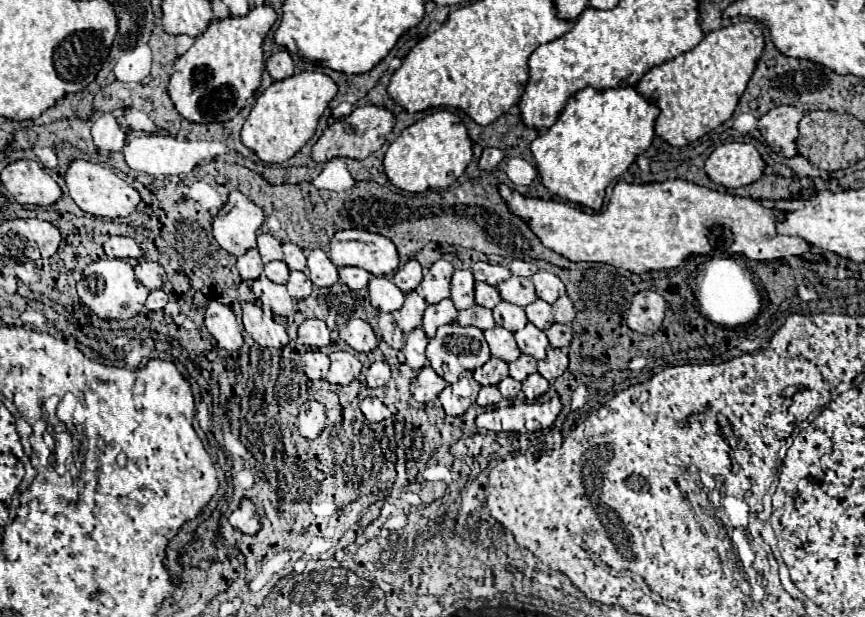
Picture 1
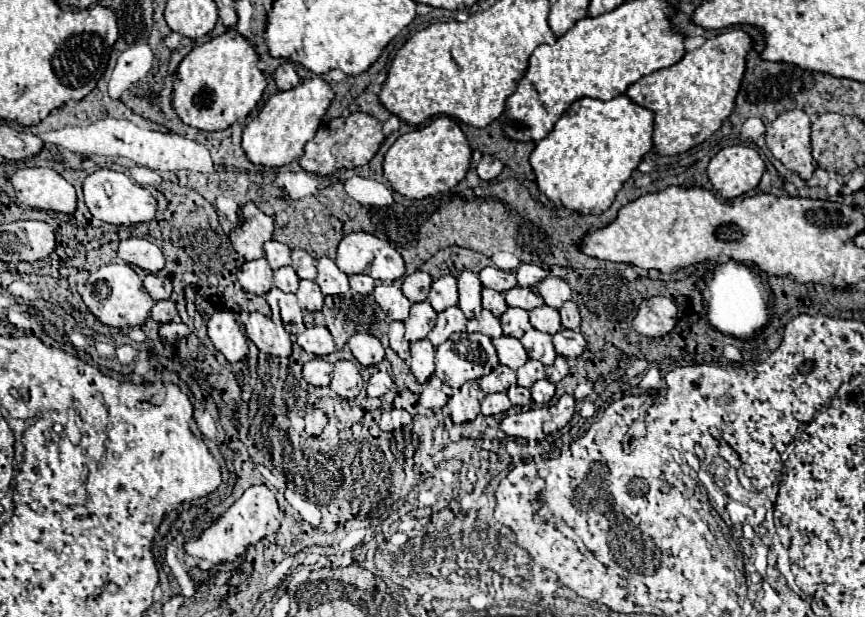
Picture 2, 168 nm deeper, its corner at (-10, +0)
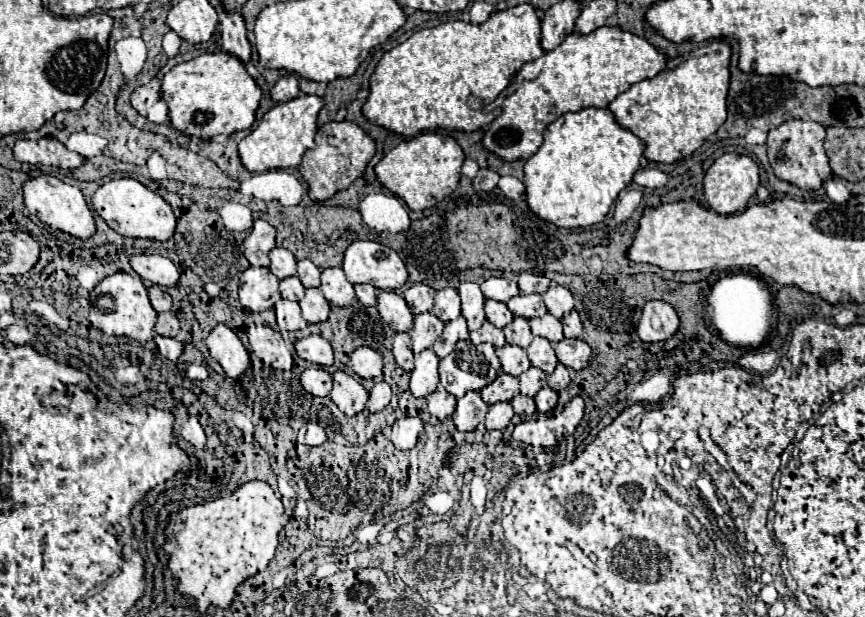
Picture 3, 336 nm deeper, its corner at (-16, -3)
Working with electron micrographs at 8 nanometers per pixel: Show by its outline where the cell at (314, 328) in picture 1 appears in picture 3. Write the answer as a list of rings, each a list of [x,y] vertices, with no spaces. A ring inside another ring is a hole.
[[[310,334],[308,338],[298,340],[294,346],[296,346],[296,354],[312,364],[318,364],[318,366],[334,364],[334,350],[330,342],[320,334]]]

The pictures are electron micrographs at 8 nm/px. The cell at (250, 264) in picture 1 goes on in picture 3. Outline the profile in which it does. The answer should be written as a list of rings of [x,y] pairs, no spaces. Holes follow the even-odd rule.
[[[250,266],[240,276],[240,302],[252,310],[270,310],[280,300],[278,278],[268,268],[254,268]]]

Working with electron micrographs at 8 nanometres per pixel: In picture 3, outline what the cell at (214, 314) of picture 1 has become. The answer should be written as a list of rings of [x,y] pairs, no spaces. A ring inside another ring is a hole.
[[[218,324],[206,338],[206,346],[210,356],[220,362],[224,372],[230,378],[238,378],[250,364],[250,354],[240,342],[238,334],[230,330],[226,324]]]

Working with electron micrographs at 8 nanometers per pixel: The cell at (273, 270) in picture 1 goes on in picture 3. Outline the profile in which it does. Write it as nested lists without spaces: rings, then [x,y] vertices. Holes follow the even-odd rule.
[[[288,276],[284,280],[280,280],[280,294],[282,298],[288,298],[288,300],[300,300],[304,298],[304,286],[300,282],[298,276]]]

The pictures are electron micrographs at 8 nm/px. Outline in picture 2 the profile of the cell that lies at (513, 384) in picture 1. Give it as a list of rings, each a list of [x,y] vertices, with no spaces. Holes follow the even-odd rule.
[[[514,385],[508,389],[508,397],[512,401],[512,405],[518,405],[518,407],[528,407],[532,403],[530,399],[530,391],[520,387],[520,385]]]

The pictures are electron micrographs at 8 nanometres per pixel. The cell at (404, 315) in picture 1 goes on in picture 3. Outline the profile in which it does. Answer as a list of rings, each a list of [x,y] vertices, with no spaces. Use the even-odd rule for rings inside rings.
[[[422,312],[422,314],[416,314],[414,316],[414,326],[410,330],[410,348],[414,354],[430,348],[436,338],[442,334],[442,328],[444,328],[444,322],[432,314],[432,312]]]

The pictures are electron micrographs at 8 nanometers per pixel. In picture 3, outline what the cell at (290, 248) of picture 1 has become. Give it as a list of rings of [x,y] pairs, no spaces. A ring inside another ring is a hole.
[[[300,260],[298,262],[298,278],[306,288],[320,286],[320,268],[314,266],[312,260]]]

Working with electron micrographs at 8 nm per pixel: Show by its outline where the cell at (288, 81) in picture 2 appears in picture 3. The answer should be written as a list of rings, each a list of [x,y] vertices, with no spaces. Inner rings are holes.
[[[286,74],[282,76],[274,88],[272,88],[272,100],[274,102],[286,102],[286,100],[292,100],[300,94],[300,88],[298,88],[298,78],[294,74]]]

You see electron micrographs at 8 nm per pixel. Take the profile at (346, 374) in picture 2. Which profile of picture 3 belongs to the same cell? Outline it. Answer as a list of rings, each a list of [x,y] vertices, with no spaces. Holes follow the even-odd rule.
[[[338,370],[334,372],[334,388],[330,392],[330,398],[344,414],[354,416],[366,408],[368,392],[364,390],[358,378],[350,376],[344,370]]]

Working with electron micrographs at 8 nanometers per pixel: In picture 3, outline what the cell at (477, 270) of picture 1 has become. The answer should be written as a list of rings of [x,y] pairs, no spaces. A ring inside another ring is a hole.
[[[492,276],[482,282],[482,292],[486,298],[498,300],[498,302],[508,302],[510,298],[520,294],[520,288],[514,280],[508,280],[504,276]]]

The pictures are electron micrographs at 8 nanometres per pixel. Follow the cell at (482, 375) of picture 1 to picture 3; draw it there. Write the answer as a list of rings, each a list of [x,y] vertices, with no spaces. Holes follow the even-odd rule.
[[[502,374],[492,384],[488,384],[486,388],[482,388],[480,396],[484,398],[486,404],[496,404],[496,402],[512,400],[520,392],[518,386],[520,386],[518,378],[514,378],[510,374]]]

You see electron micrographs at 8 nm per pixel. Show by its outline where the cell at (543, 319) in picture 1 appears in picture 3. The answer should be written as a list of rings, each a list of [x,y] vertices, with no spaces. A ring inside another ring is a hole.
[[[544,314],[540,318],[530,318],[530,328],[532,328],[534,336],[548,338],[550,342],[560,342],[564,338],[562,322],[552,314]]]

